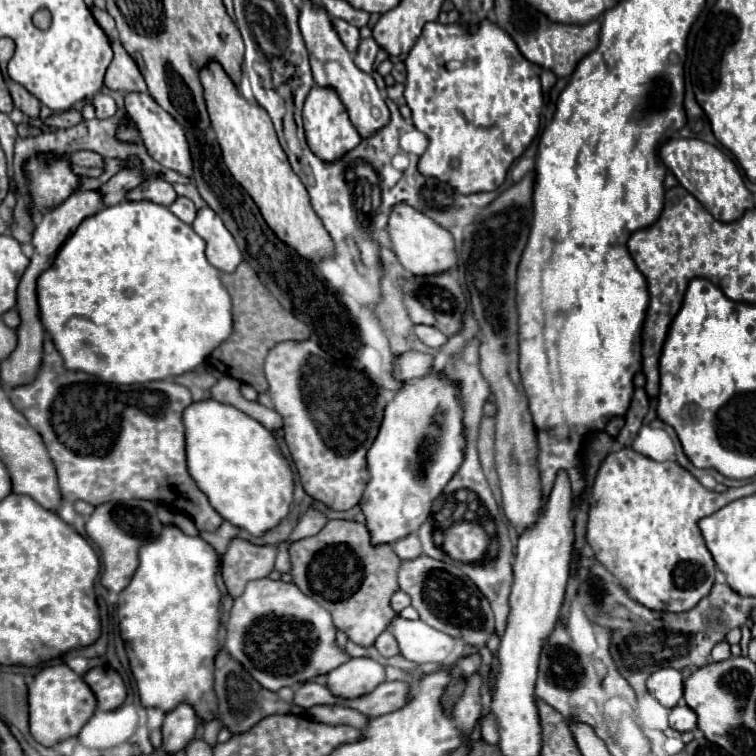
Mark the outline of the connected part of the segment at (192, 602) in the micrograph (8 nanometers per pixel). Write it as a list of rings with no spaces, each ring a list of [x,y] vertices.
[[[165,526],[163,534],[139,550],[139,568],[129,586],[119,594],[119,626],[127,644],[127,656],[137,680],[141,704],[171,712],[179,704],[189,704],[201,722],[215,720],[219,714],[217,696],[213,692],[213,670],[217,654],[219,606],[221,592],[215,584],[217,554],[201,536],[187,536],[177,526]]]

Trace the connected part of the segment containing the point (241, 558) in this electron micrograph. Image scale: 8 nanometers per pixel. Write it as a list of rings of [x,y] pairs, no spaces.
[[[231,540],[225,552],[223,582],[231,598],[237,598],[245,584],[271,574],[277,556],[277,546],[257,546],[249,540]]]

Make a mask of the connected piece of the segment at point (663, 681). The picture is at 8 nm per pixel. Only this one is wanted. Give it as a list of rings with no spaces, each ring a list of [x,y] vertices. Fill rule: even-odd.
[[[661,668],[653,672],[647,680],[647,690],[655,696],[665,708],[673,708],[683,698],[683,676],[679,670]]]

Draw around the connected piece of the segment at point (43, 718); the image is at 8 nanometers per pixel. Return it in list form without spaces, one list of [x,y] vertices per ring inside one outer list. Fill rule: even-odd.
[[[57,664],[43,668],[29,684],[29,724],[33,738],[43,746],[55,746],[65,738],[73,738],[87,724],[97,708],[93,690],[69,666]]]

